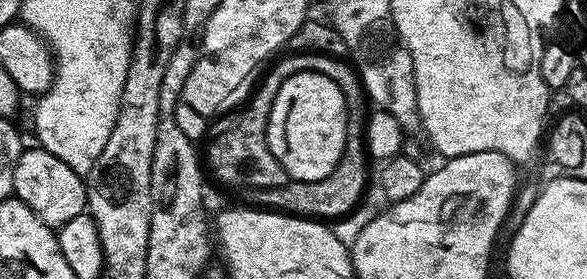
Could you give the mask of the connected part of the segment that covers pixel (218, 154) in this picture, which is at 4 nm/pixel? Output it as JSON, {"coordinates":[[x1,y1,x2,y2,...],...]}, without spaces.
{"coordinates":[[307,52,285,54,281,58,282,60,262,78,261,85,254,90,249,105,241,112,241,117,226,132,221,132,213,141,208,141,208,171,210,168,223,183,230,184,233,188,280,188,286,183,285,171,267,146,267,122,271,106,275,102,275,94,279,94,279,86,283,86,287,78,300,72,321,72,331,78,331,82,335,82,341,92,357,92,357,100,367,100,365,89,361,87,361,77,357,75,352,63,344,59,336,56,315,56]]}

